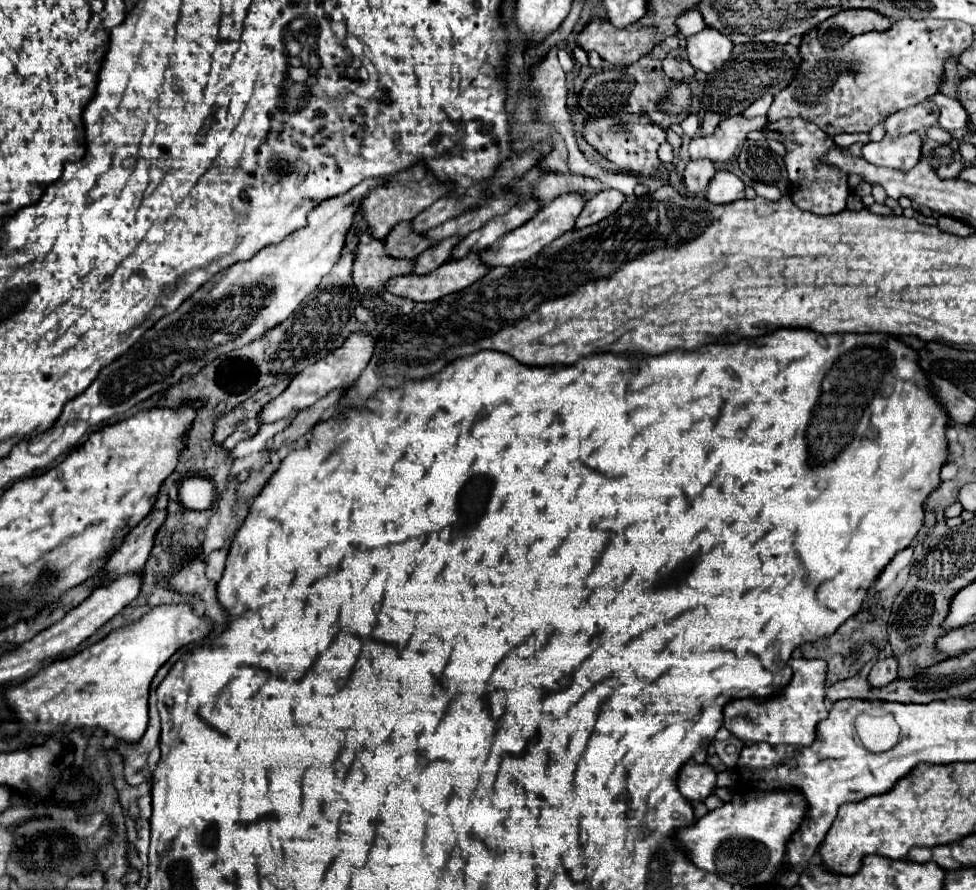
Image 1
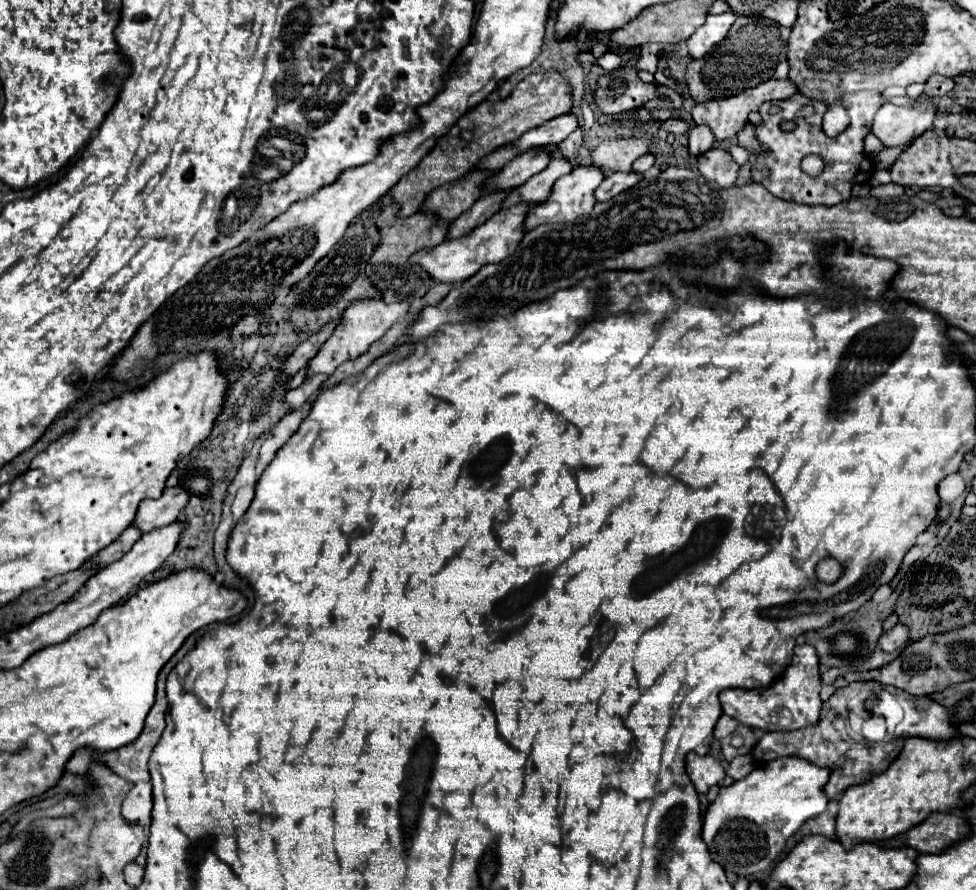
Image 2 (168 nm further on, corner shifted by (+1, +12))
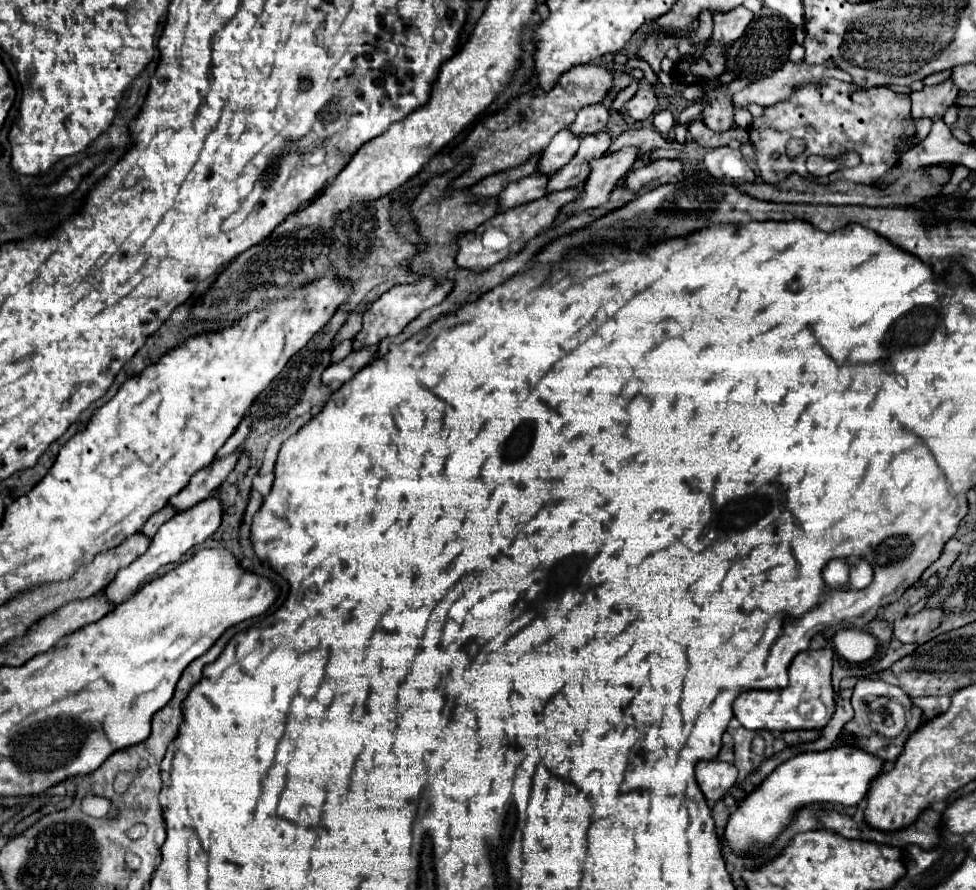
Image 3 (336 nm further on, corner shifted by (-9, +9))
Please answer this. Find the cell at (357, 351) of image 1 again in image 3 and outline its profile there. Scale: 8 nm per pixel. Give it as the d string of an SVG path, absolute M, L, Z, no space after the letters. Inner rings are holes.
M424 278L412 284L402 284L402 286L394 286L392 290L388 290L386 294L382 294L372 306L370 310L364 314L364 324L362 330L356 334L354 338L354 350L360 350L364 344L378 344L382 338L386 336L396 336L400 334L408 322L412 322L422 310L440 304L452 290L454 282L446 280L446 282L434 282L432 278Z

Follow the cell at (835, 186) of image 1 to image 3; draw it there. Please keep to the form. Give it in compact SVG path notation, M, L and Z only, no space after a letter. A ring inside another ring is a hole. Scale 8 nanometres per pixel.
M828 78L794 90L788 102L776 102L774 106L764 108L762 118L754 118L748 134L756 152L760 174L770 184L784 180L790 172L798 172L798 164L804 164L810 154L838 156L850 150L862 156L862 168L866 168L868 174L862 176L860 182L874 184L882 174L898 164L902 154L900 146L912 142L916 126L910 118L908 94L892 92L886 86L862 90L854 84ZM790 138L806 140L806 150L796 160L786 156L786 142ZM774 154L778 154L778 158L774 158Z

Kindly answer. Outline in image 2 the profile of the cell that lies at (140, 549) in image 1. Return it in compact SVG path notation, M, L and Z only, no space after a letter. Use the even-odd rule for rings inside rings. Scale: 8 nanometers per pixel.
M182 485L164 489L160 499L144 499L140 503L132 527L140 529L140 533L154 531L156 527L166 527L178 519L186 501L188 491Z

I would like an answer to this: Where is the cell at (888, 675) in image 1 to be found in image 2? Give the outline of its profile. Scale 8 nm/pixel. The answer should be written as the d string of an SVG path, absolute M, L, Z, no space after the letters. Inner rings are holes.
M894 625L890 631L882 633L878 647L886 653L894 653L894 651L902 651L908 645L908 629L904 625Z

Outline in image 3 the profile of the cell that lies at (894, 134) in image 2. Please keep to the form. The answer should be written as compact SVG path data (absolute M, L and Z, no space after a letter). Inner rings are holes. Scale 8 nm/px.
M944 80L936 86L924 86L920 92L912 92L912 118L928 116L932 120L938 120L944 116L944 112L956 102L958 88L950 80Z

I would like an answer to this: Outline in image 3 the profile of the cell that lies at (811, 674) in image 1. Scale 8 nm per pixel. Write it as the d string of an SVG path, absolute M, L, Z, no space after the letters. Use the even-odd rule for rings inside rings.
M830 648L800 652L790 664L790 684L784 690L748 690L736 698L736 720L748 730L770 730L774 734L824 728L834 714L834 690L830 680L832 662L834 652Z

